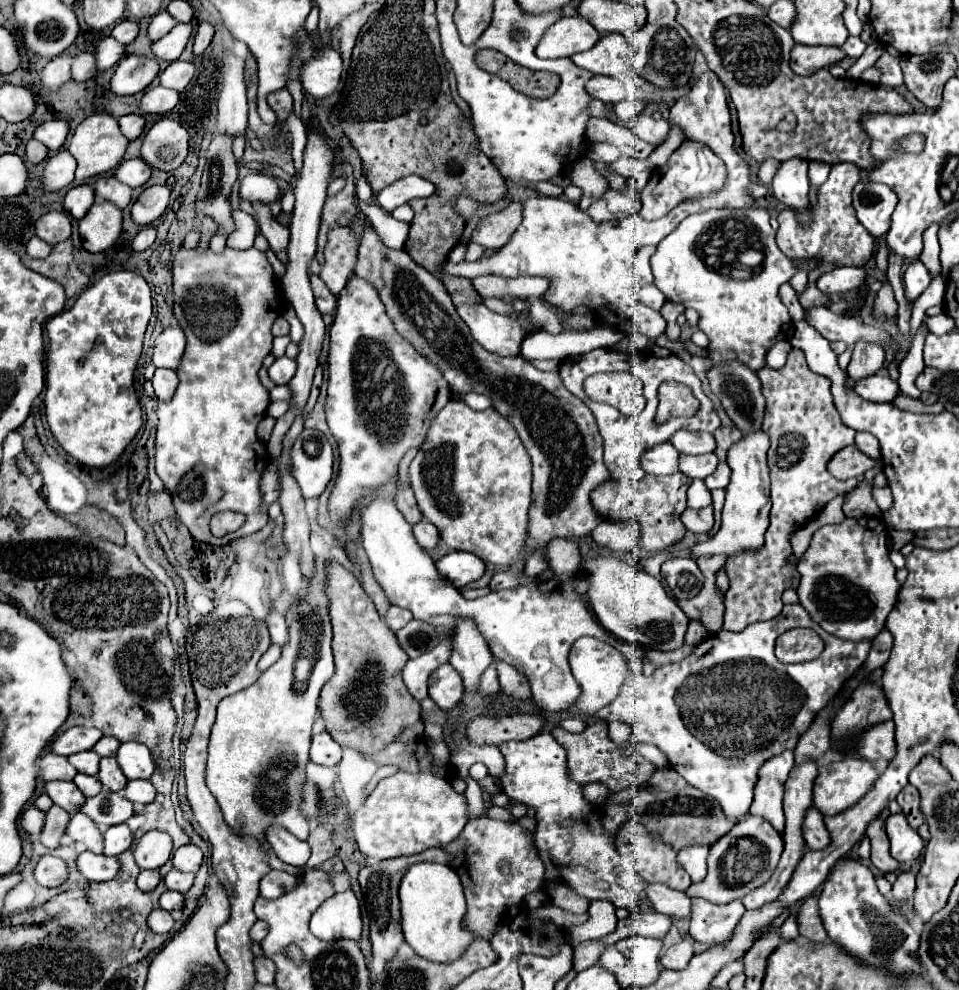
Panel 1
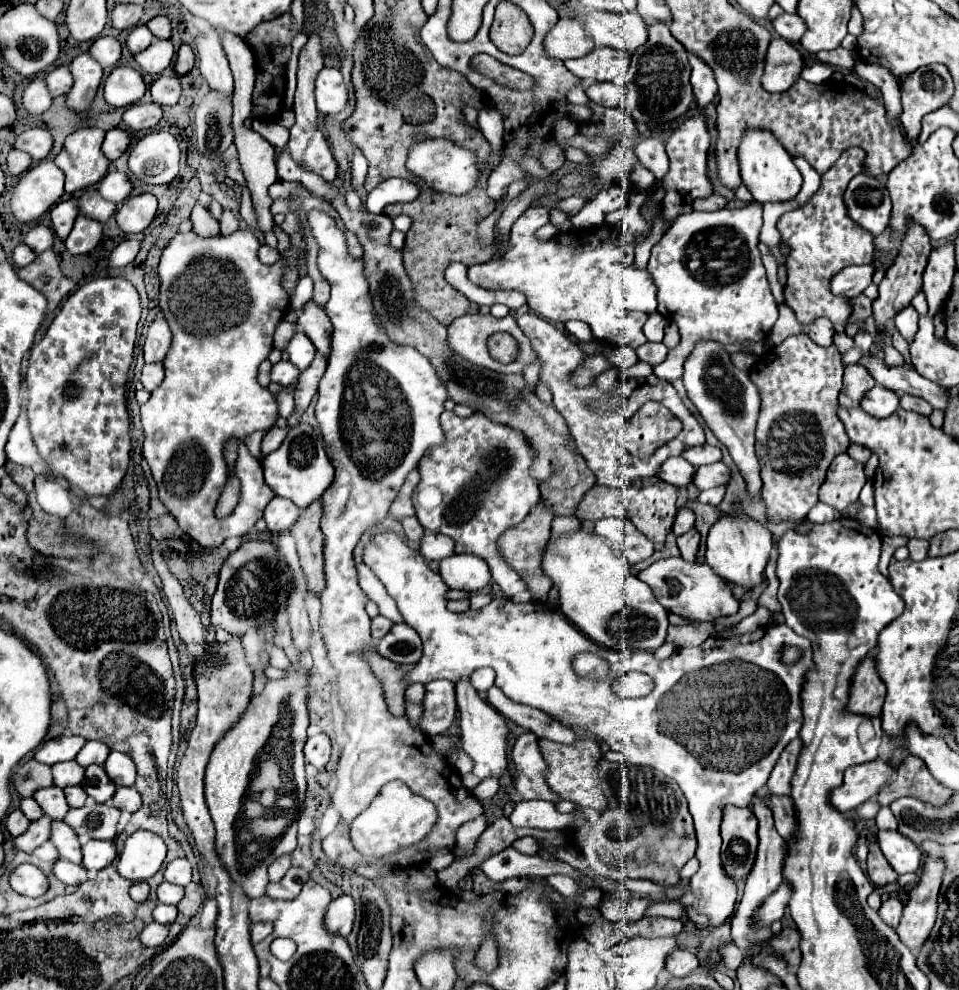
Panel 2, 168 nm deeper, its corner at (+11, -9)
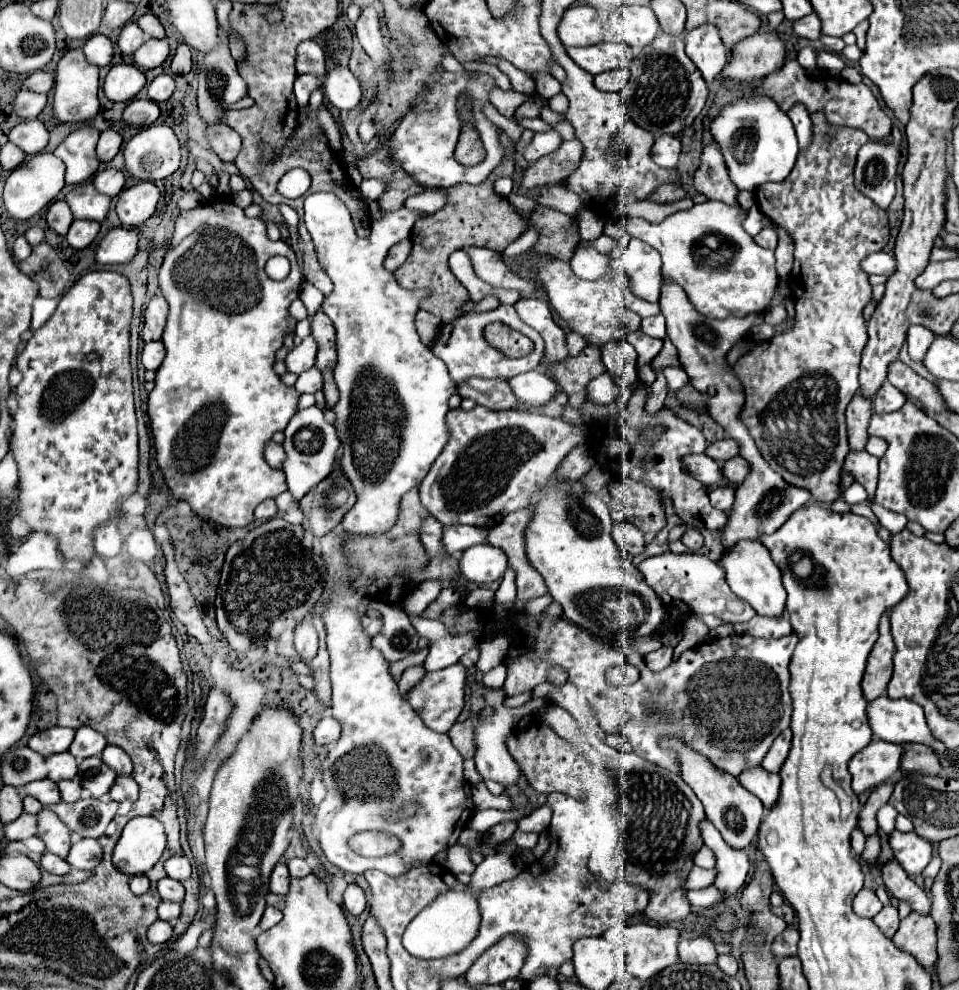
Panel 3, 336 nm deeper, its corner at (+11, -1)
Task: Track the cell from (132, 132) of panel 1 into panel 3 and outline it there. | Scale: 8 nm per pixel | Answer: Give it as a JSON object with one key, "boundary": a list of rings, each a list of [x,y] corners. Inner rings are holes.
{"boundary":[[[105,130],[99,136],[99,144],[97,144],[97,158],[99,162],[109,162],[115,158],[115,154],[121,148],[121,136],[115,130]]]}

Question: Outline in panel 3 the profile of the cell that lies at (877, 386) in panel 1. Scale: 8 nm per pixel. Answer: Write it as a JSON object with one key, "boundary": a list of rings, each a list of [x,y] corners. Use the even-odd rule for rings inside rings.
{"boundary":[[[885,382],[873,398],[875,412],[893,412],[893,410],[899,410],[903,404],[905,404],[905,396],[889,382]]]}

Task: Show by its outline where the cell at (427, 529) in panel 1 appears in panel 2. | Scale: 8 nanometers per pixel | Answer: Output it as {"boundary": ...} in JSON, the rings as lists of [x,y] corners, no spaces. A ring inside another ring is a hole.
{"boundary":[[[427,532],[421,538],[417,550],[421,552],[421,556],[425,560],[443,560],[453,554],[453,540],[449,540],[447,536],[441,536],[441,534]]]}

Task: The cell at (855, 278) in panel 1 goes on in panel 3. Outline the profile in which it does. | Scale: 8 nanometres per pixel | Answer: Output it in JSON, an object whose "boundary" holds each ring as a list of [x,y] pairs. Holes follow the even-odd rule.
{"boundary":[[[875,252],[871,256],[867,256],[863,262],[861,262],[861,268],[867,272],[867,274],[893,274],[895,270],[895,258],[893,254],[887,254],[887,252]]]}

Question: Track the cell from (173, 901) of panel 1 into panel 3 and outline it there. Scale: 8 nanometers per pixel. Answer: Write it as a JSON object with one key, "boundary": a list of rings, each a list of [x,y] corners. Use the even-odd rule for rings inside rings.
{"boundary":[[[161,902],[159,904],[159,918],[167,922],[175,922],[181,914],[181,906],[175,902]]]}

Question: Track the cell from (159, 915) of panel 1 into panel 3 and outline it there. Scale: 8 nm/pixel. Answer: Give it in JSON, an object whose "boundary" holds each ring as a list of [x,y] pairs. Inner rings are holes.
{"boundary":[[[157,920],[147,930],[147,938],[151,944],[165,944],[171,940],[171,936],[173,936],[173,926],[169,922],[163,922],[163,920]]]}

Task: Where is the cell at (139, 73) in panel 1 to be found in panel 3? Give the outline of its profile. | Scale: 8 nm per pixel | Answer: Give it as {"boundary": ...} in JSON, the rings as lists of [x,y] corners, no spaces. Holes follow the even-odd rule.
{"boundary":[[[119,64],[109,70],[103,92],[111,102],[129,102],[145,86],[145,74],[131,64]]]}

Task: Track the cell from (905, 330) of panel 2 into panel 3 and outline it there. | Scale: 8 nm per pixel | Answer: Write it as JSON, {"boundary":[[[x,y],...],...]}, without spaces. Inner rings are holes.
{"boundary":[[[911,326],[907,332],[907,344],[909,344],[909,356],[913,362],[923,364],[923,358],[933,342],[935,334],[929,328],[923,326]]]}

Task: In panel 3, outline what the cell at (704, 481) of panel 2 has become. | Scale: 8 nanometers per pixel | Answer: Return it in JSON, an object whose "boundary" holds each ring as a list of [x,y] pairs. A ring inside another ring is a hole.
{"boundary":[[[735,456],[723,464],[723,474],[731,484],[741,484],[749,476],[749,462],[745,462],[741,456]]]}

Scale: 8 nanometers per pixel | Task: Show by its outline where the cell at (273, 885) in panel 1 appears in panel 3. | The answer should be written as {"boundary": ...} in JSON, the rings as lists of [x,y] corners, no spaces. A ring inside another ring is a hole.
{"boundary":[[[293,858],[293,860],[289,860],[289,862],[287,862],[287,868],[289,868],[291,876],[295,876],[295,878],[303,878],[303,876],[311,874],[311,868],[309,868],[309,864],[307,864],[303,858]]]}

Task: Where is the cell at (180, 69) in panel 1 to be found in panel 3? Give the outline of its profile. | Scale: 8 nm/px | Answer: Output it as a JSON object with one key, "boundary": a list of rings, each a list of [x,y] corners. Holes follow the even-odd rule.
{"boundary":[[[159,74],[151,84],[149,84],[149,100],[153,102],[165,102],[173,96],[175,92],[175,82],[173,82],[173,76],[169,74]]]}

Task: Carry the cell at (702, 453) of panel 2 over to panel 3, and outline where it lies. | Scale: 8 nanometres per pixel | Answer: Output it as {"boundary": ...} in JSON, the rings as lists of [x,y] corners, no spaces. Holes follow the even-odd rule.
{"boundary":[[[733,438],[719,440],[719,442],[711,444],[705,454],[711,456],[713,460],[717,460],[717,462],[727,462],[729,458],[739,456],[739,444],[737,444],[737,440],[733,440]]]}

